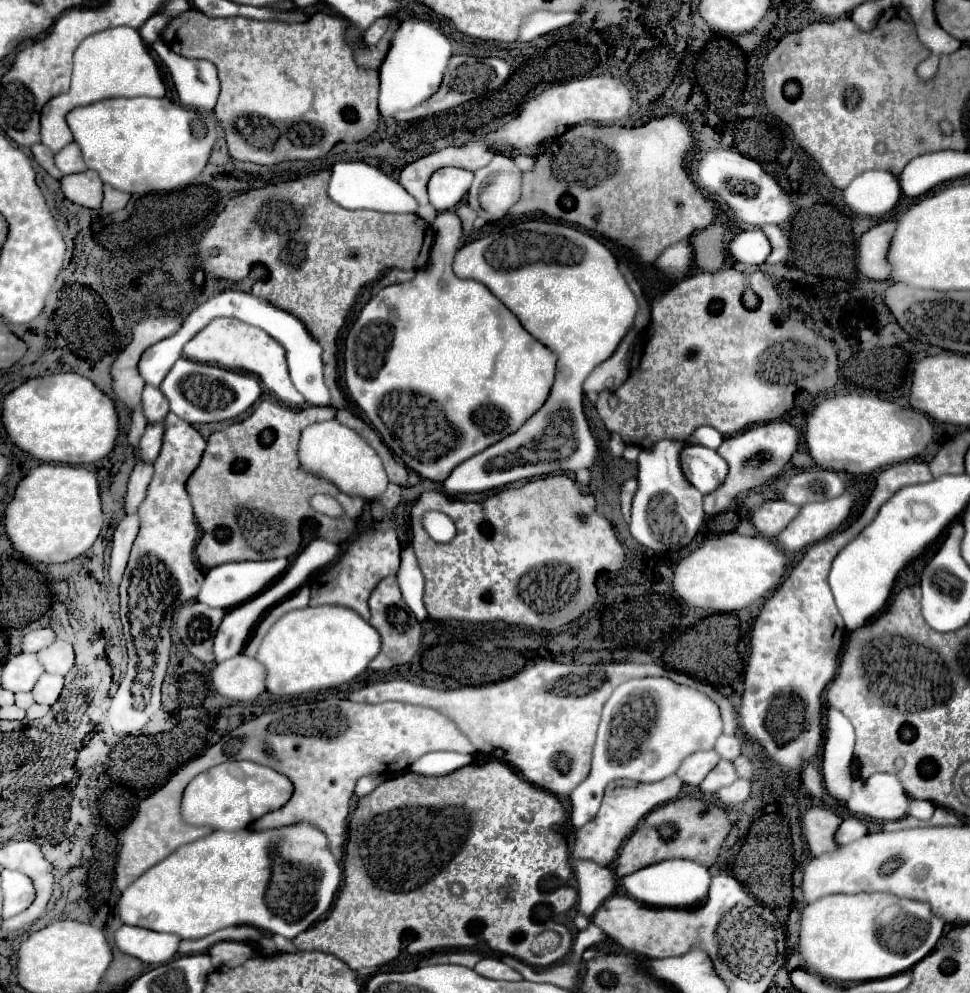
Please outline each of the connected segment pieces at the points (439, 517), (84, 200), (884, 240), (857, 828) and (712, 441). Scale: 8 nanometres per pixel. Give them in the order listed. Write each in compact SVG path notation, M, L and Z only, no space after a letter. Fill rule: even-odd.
M430 510L422 516L422 528L428 532L430 538L440 540L440 542L450 542L456 534L454 522L438 510Z
M86 170L80 174L70 174L70 176L64 176L60 182L62 182L62 192L70 202L86 208L102 206L104 182L100 180L98 172Z
M886 220L876 224L858 238L856 264L862 276L870 280L886 280L892 274L892 264L888 262L888 250L896 228L898 228L896 220Z
M848 816L848 818L840 824L840 830L836 832L836 842L838 842L840 846L844 846L844 844L850 844L850 842L854 842L854 840L860 840L860 838L866 836L866 834L868 834L866 824L864 824L860 818L856 818L856 816Z
M700 426L696 436L698 436L698 444L706 444L706 446L714 446L714 448L718 448L724 440L724 436L718 430L712 430L710 426Z

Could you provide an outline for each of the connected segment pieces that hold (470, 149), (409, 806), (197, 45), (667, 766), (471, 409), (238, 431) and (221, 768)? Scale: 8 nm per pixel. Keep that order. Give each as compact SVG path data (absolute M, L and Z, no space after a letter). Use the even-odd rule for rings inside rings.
M598 74L598 76L588 76L588 78L576 78L566 84L552 84L546 88L542 94L530 98L524 102L522 112L512 118L506 126L498 128L496 132L490 132L486 136L468 140L466 144L454 144L444 150L438 150L434 154L428 154L412 164L408 164L402 174L400 174L400 184L406 188L410 196L416 198L418 202L418 216L424 220L432 220L436 216L434 206L428 200L428 180L430 176L444 168L444 166L460 166L464 170L476 172L478 168L486 166L492 156L500 148L508 150L526 150L530 146L540 146L540 144L550 144L556 138L560 138L568 128L584 122L594 122L594 124L614 124L616 120L624 118L632 106L634 98L630 88L616 76L610 74Z
M498 760L474 762L468 768L460 768L460 772L452 772L448 776L438 776L438 778L416 776L410 772L404 772L396 778L388 778L372 794L364 796L364 800L358 800L358 810L350 818L348 846L346 846L346 858L344 858L344 888L340 890L340 894L334 902L334 910L328 914L326 920L318 922L316 926L298 934L294 938L294 946L298 950L318 950L318 952L334 954L344 964L348 964L352 970L382 966L382 964L394 960L400 952L420 954L420 952L434 950L434 948L474 948L480 942L484 942L486 946L490 946L496 952L506 952L514 958L520 958L522 962L526 962L530 966L550 966L550 964L562 960L570 952L572 934L562 924L562 918L576 904L576 888L568 886L568 882L572 880L568 844L566 844L566 836L558 828L564 822L566 822L564 806L560 804L560 800L554 794L538 790L532 784L524 782L524 778L520 778L520 774L516 774L516 770L512 770L508 764L502 764ZM544 930L558 932L562 936L562 942L554 952L536 956L530 950L530 944Z
M188 10L168 24L162 32L162 42L182 56L208 58L216 64L222 90L214 112L226 134L230 156L254 164L280 164L286 160L314 160L326 156L338 142L360 142L378 130L380 78L376 70L356 66L346 30L348 24L344 18L324 12L316 12L306 22L292 24L244 16L206 18L198 10Z
M644 678L622 686L620 692L616 692L604 706L594 746L592 772L570 794L572 824L580 828L596 816L604 788L612 780L664 780L676 774L686 756L698 750L712 750L720 734L720 708L712 698L696 688L682 686L670 678Z
M440 212L436 216L436 220L432 222L434 228L434 246L430 252L430 266L422 268L416 272L416 276L408 282L402 284L394 284L394 286L386 286L382 288L360 312L360 316L356 318L354 326L348 332L346 338L346 352L344 352L344 362L346 362L346 388L348 394L352 396L352 400L364 410L364 414L368 416L368 420L372 422L372 426L380 432L384 444L388 444L388 448L416 474L420 474L426 480L432 482L444 482L448 478L448 474L464 460L468 460L470 456L486 450L488 446L496 444L498 440L502 440L504 436L516 432L528 418L532 418L546 402L554 378L556 378L556 354L544 346L540 340L536 340L534 336L528 334L528 330L520 324L520 320L500 302L496 300L496 296L480 282L476 280L462 280L452 272L452 258L456 254L456 246L460 242L462 236L462 222L454 212Z
M260 402L256 410L242 422L228 426L226 430L214 432L208 438L206 452L200 466L190 476L190 498L194 506L194 516L204 532L196 546L196 558L204 568L214 568L226 562L238 560L270 560L270 558L290 558L300 552L304 546L304 528L312 522L312 528L318 530L318 524L324 524L324 540L332 542L332 518L326 514L314 512L310 498L314 494L330 494L332 498L344 494L340 488L320 476L304 472L298 462L298 440L304 426L314 422L324 422L334 418L332 408L326 406L308 406L304 410L292 410L276 402Z
M224 762L204 774L198 774L188 788L184 790L182 812L188 824L212 826L216 830L240 830L246 828L252 820L258 820L266 812L278 810L284 806L294 792L294 784L288 776L260 766L256 762Z

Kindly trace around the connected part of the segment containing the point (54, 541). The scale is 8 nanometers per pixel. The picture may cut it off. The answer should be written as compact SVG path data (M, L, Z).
M40 464L20 480L6 508L4 524L14 550L32 562L68 562L82 556L96 542L104 524L96 474L84 466Z

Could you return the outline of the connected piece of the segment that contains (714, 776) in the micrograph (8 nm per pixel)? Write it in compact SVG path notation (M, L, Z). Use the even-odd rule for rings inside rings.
M720 760L718 766L704 778L704 782L700 784L700 790L706 794L716 794L720 788L732 784L736 780L736 768L730 760Z

